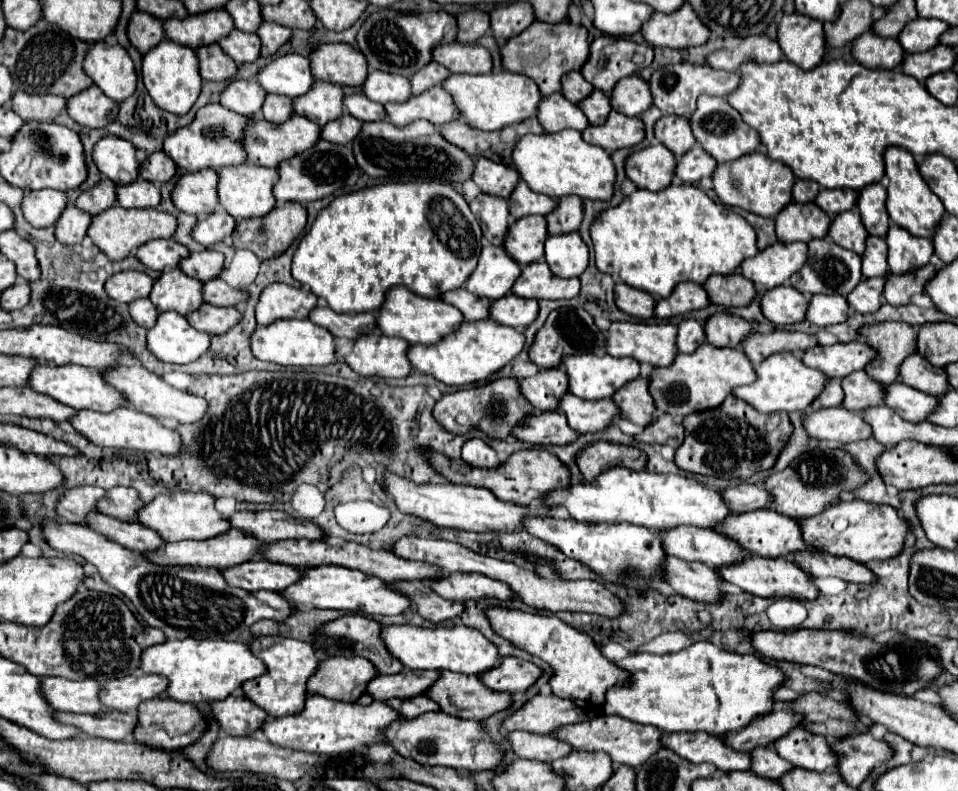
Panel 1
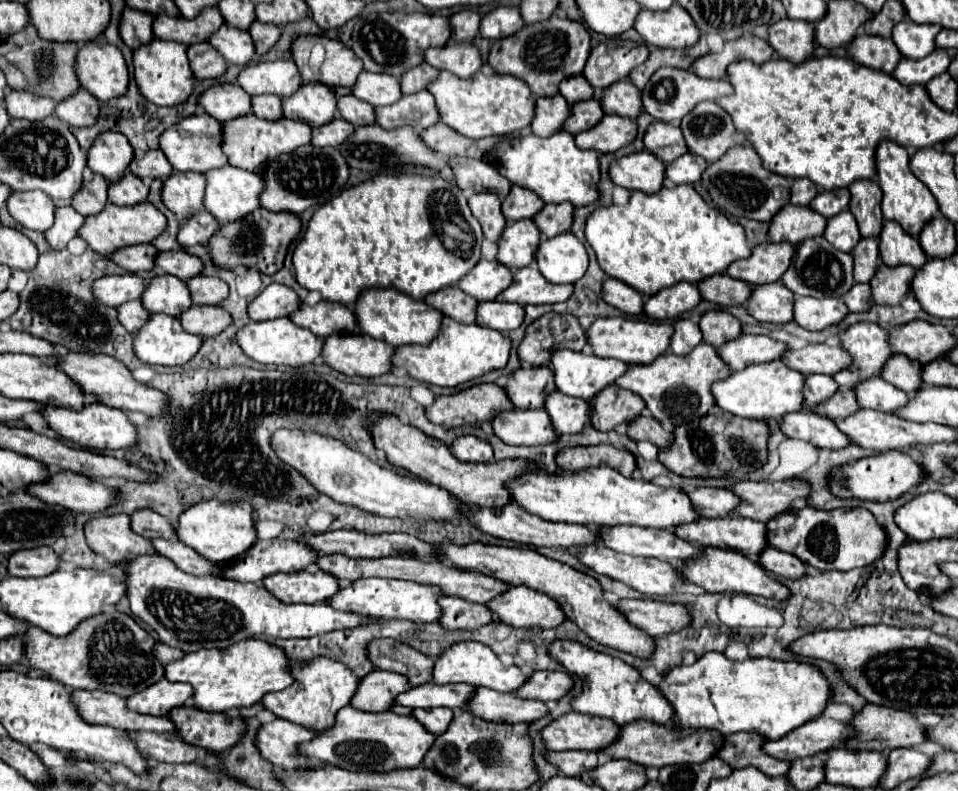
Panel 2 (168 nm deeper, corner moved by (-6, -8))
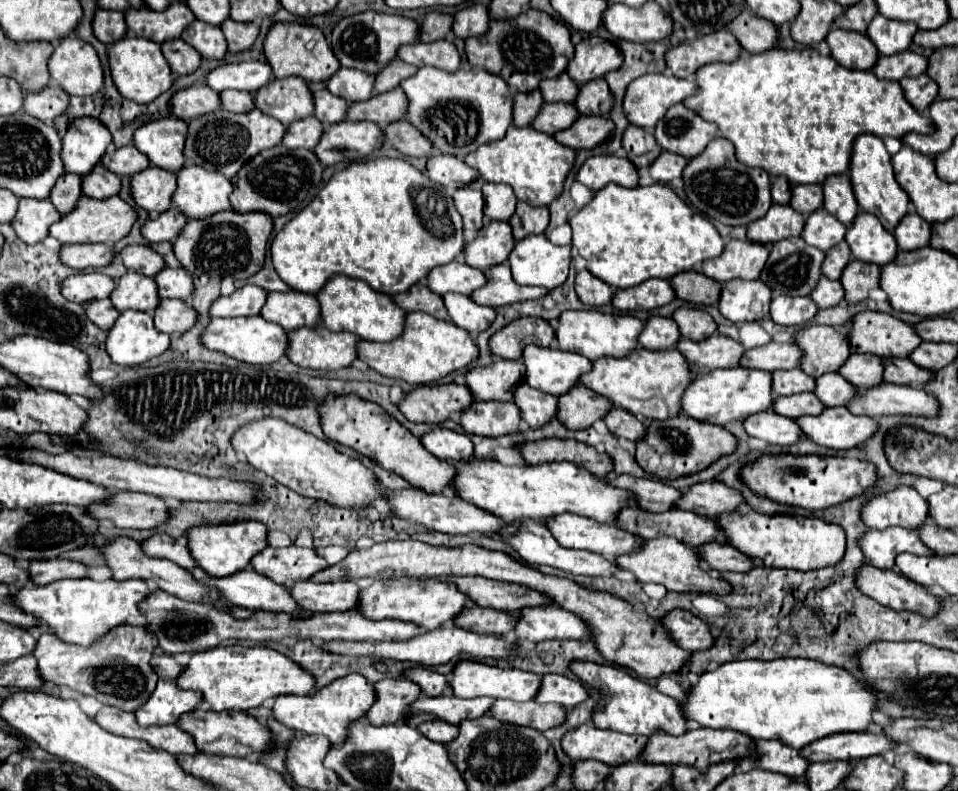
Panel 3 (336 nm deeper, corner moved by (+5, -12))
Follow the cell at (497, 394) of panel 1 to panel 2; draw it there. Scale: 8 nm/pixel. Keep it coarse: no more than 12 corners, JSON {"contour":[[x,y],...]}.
{"contour":[[498,384],[438,396],[426,408],[432,424],[458,428],[492,422],[514,410]]}

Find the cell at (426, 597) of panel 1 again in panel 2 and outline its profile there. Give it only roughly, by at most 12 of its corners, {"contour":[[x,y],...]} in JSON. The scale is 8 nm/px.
{"contour":[[442,596],[444,630],[478,630],[492,622],[484,604]]}

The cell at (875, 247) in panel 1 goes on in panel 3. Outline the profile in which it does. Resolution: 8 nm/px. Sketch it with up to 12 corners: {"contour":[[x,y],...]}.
{"contour":[[847,242],[825,252],[823,276],[839,280],[841,270],[851,260]]}

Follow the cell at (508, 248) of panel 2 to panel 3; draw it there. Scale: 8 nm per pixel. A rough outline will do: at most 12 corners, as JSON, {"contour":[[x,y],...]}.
{"contour":[[489,222],[465,244],[465,262],[485,270],[507,260],[509,222]]}

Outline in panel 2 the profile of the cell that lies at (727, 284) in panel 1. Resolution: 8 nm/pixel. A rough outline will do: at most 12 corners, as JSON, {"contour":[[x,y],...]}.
{"contour":[[726,274],[698,284],[704,300],[722,308],[746,306],[752,284]]}

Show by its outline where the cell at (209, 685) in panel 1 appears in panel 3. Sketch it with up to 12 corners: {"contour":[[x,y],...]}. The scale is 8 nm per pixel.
{"contour":[[265,646],[191,656],[175,680],[211,710],[309,694],[315,676]]}

